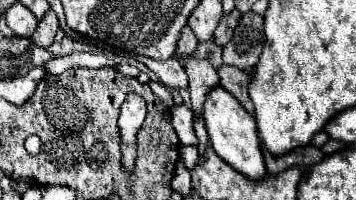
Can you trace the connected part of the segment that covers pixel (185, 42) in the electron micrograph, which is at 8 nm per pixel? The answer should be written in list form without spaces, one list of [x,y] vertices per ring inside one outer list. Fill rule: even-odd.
[[[189,25],[183,27],[183,33],[181,33],[181,39],[177,43],[177,51],[175,51],[175,57],[183,55],[183,53],[193,53],[199,45],[199,39],[195,37],[195,33],[189,29]]]

